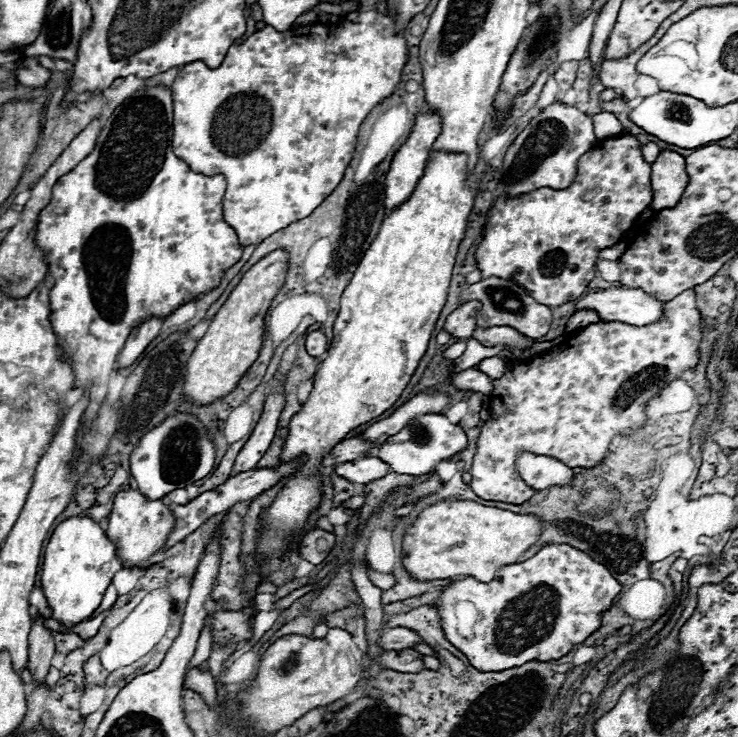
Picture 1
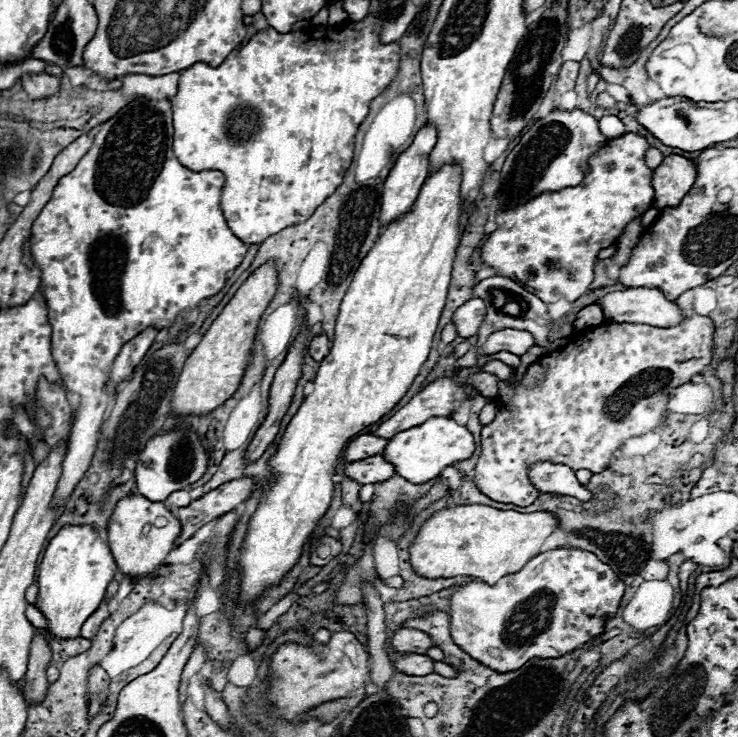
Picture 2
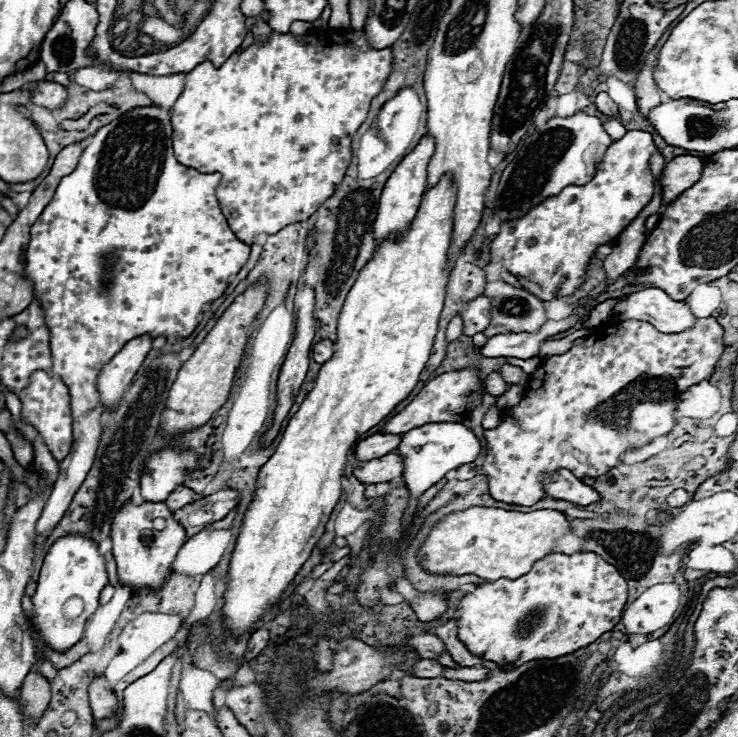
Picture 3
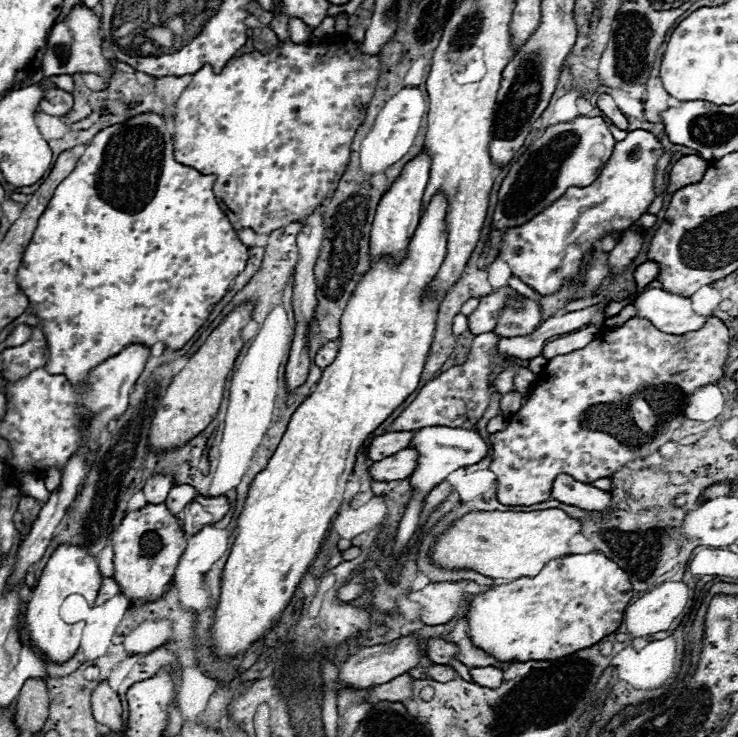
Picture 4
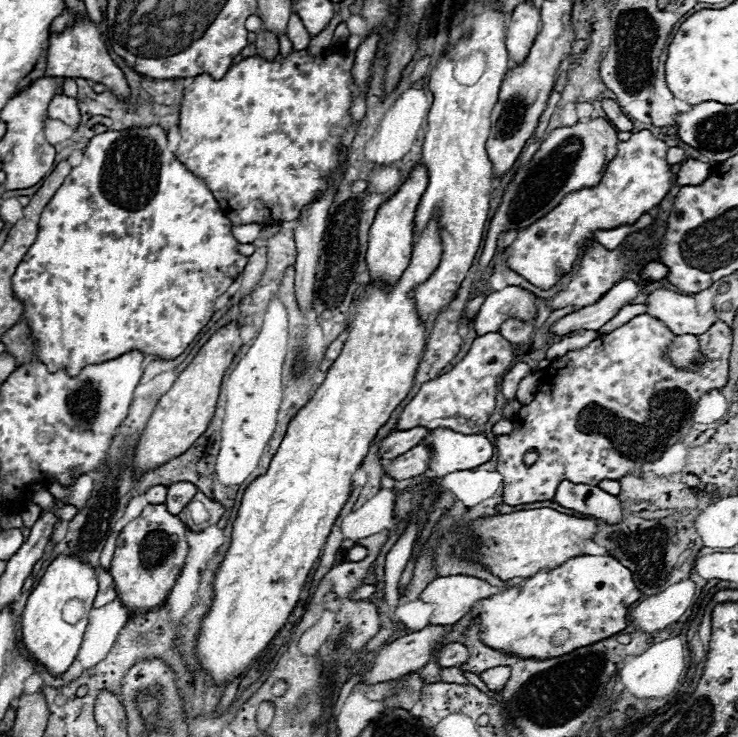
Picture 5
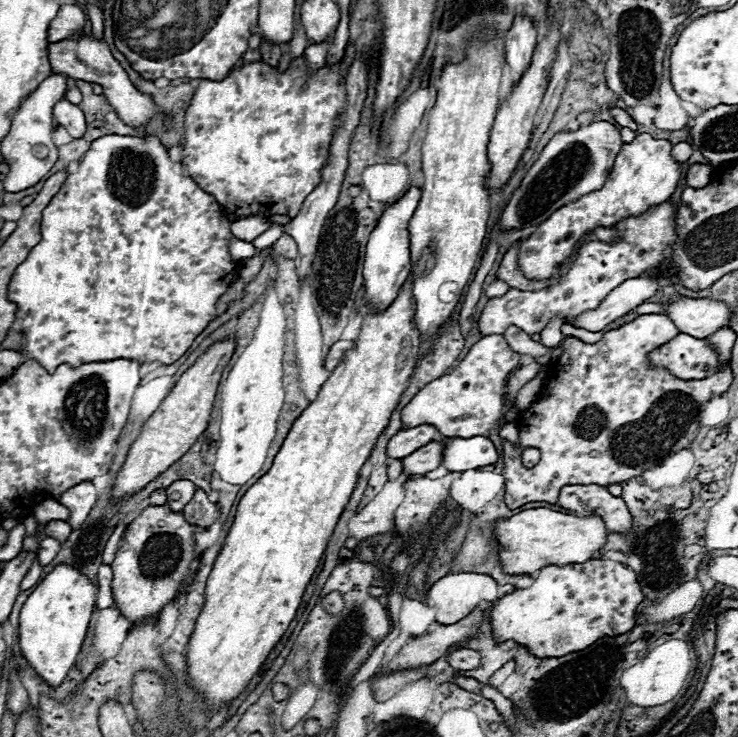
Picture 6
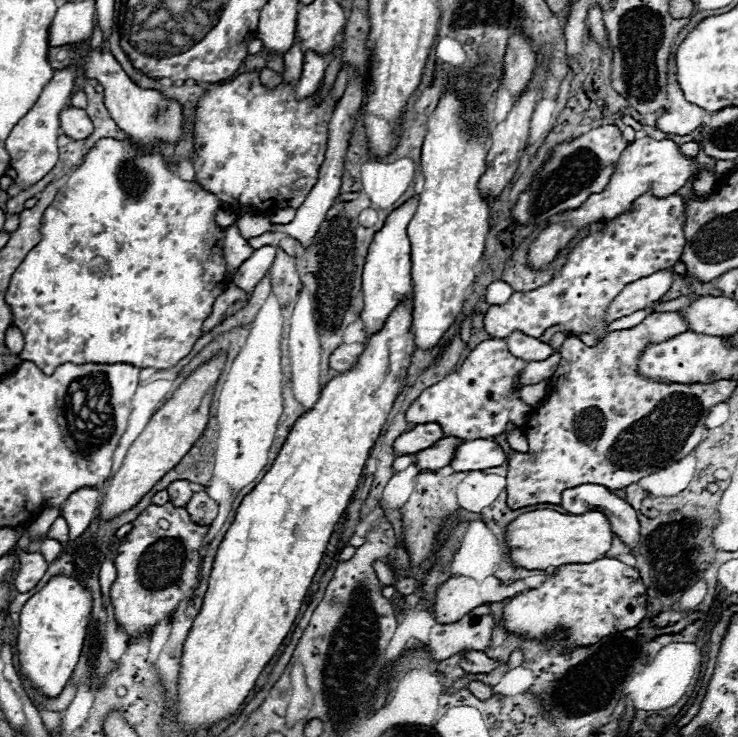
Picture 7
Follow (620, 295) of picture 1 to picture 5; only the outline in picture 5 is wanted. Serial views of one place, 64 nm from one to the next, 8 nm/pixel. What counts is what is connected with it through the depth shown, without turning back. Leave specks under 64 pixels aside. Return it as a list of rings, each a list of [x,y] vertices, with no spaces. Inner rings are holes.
[[[664,288],[646,294],[644,304],[648,306],[646,314],[658,318],[674,334],[702,334],[706,328],[710,328],[710,324],[714,324],[714,320],[718,320],[714,310],[700,314],[692,296]]]

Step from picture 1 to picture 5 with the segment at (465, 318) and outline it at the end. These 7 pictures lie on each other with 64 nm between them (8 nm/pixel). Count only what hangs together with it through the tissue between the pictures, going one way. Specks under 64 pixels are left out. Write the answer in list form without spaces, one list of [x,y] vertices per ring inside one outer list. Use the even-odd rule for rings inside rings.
[[[506,286],[504,290],[486,296],[472,324],[476,334],[482,336],[486,332],[498,332],[506,316],[518,316],[520,320],[530,320],[530,316],[536,316],[536,312],[538,312],[536,298],[528,294],[528,290],[522,290],[518,286]]]

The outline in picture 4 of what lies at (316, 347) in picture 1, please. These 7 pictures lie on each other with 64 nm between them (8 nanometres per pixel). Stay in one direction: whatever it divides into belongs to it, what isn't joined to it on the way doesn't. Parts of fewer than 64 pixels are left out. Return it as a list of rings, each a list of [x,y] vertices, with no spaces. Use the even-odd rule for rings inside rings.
[[[326,342],[314,356],[314,362],[320,366],[320,368],[326,368],[334,358],[336,358],[336,352],[338,352],[338,344],[336,342]]]

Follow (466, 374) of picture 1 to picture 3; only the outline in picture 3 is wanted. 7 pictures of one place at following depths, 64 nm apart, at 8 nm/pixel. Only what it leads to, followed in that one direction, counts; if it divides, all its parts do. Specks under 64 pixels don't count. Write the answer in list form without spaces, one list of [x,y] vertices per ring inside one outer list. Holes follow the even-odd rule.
[[[492,372],[492,374],[484,376],[482,386],[484,386],[486,394],[490,394],[490,396],[502,396],[508,390],[508,384],[502,380],[502,376],[498,372]]]

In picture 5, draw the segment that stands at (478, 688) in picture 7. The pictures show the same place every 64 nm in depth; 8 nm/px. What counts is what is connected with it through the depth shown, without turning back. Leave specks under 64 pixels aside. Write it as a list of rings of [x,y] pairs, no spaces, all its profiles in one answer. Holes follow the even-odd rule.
[[[458,666],[444,668],[444,670],[440,672],[440,680],[442,680],[442,682],[456,682],[456,684],[466,684],[466,682],[468,682],[468,680],[462,676],[462,672],[460,672]]]

